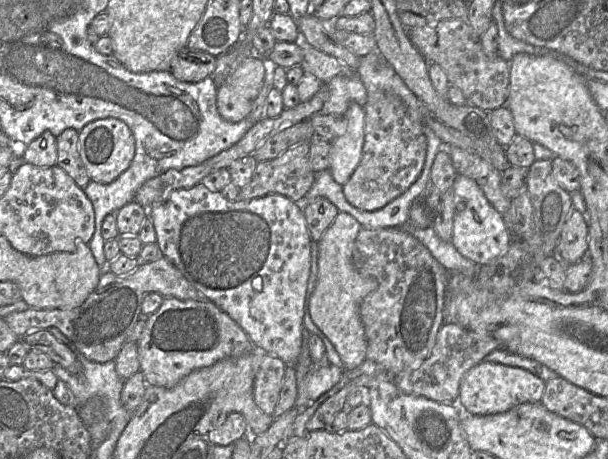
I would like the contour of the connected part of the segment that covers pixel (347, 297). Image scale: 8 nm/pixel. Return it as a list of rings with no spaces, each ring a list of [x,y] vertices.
[[[339,212],[324,232],[318,242],[318,275],[310,299],[311,319],[334,346],[344,370],[355,369],[367,360],[367,340],[359,305],[378,287],[376,278],[361,276],[353,266],[353,248],[361,229],[362,225],[353,216]]]

